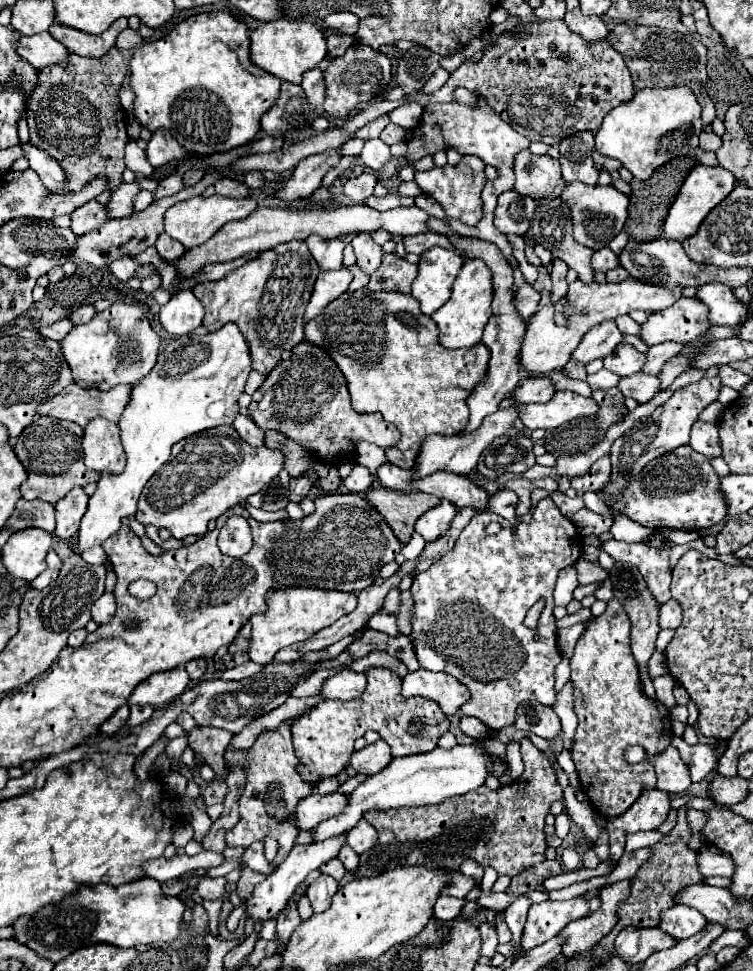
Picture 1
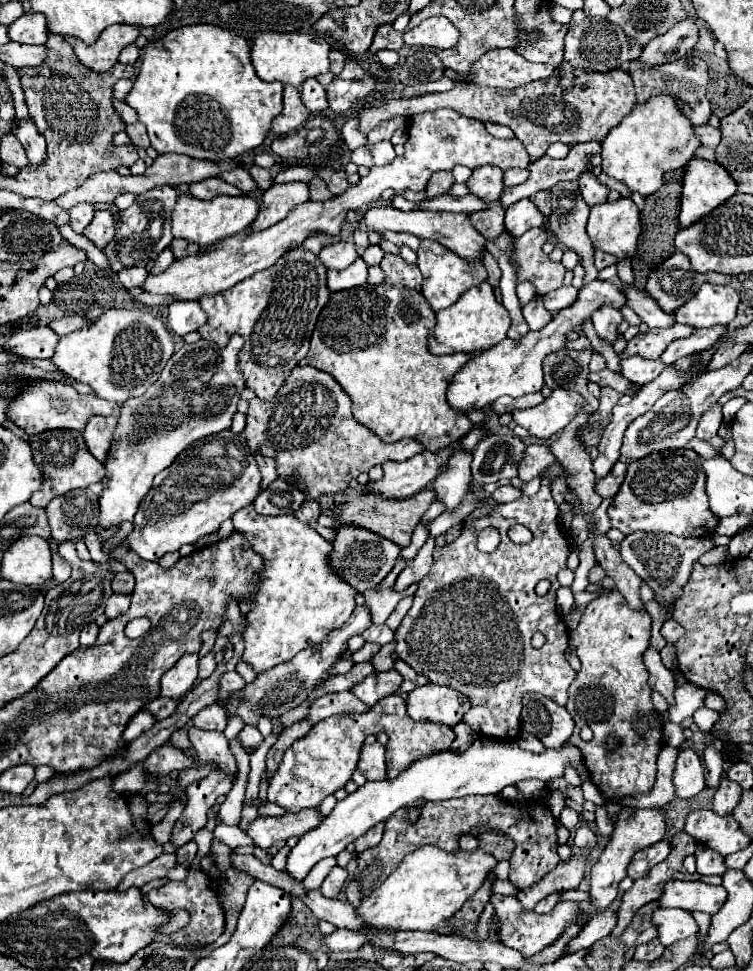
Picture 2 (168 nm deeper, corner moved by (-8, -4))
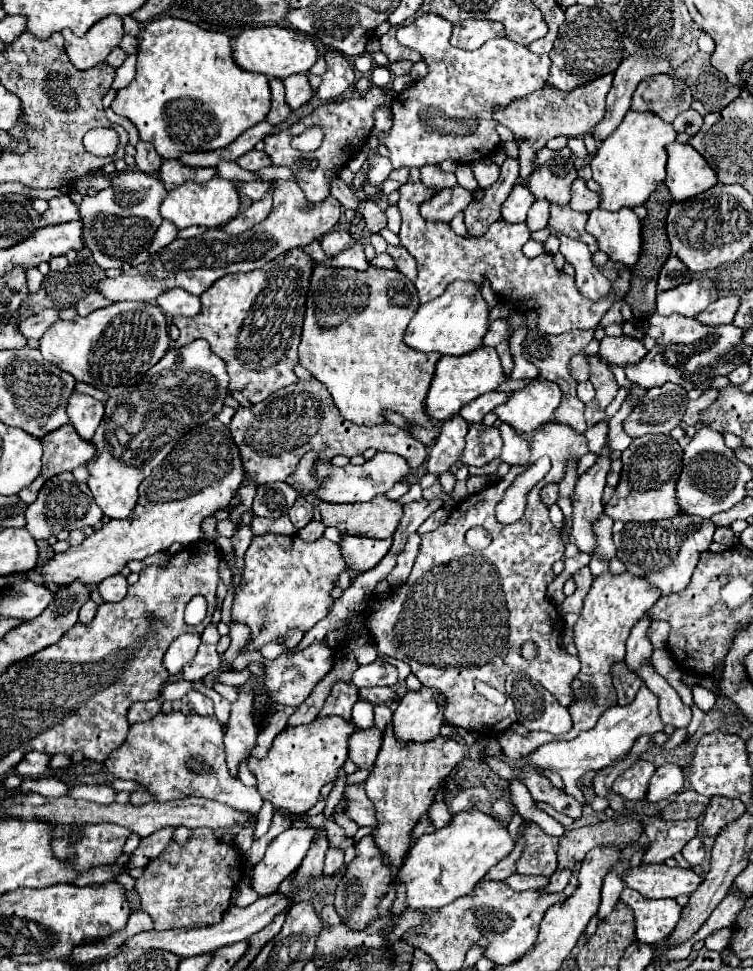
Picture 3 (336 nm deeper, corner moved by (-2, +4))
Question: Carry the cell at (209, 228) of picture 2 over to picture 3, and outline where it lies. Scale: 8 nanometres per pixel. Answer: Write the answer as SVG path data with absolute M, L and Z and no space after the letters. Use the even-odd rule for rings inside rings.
M215 177L207 183L183 183L183 187L169 191L161 203L161 217L177 225L179 229L185 229L191 225L223 227L239 213L239 207L241 207L241 199L233 181Z

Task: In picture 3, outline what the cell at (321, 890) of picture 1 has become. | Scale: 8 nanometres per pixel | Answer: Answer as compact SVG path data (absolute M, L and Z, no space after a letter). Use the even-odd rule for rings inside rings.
M329 849L329 851L327 851L327 857L325 857L323 875L325 875L325 877L331 877L331 875L335 875L341 867L343 867L343 853Z

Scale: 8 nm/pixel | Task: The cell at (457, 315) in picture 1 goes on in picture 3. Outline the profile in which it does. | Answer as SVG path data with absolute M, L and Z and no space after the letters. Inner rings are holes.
M453 281L447 291L417 309L411 319L405 343L417 351L437 351L441 355L465 355L483 345L483 337L489 331L489 307L481 295L481 287L473 281Z

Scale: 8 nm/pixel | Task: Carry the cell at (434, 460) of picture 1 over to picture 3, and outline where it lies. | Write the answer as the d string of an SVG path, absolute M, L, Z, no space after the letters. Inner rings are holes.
M377 451L373 459L365 461L363 465L355 467L355 465L345 465L345 467L335 467L331 463L323 463L319 461L315 465L315 477L319 481L323 481L323 485L319 489L315 489L315 495L321 501L331 501L331 503L363 503L363 501L371 501L373 497L387 493L395 483L405 481L411 467L405 463L403 457L395 455L395 453L387 453L387 451Z

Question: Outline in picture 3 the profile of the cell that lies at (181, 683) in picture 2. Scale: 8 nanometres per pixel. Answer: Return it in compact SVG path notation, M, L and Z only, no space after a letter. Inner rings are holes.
M185 633L185 635L177 637L177 639L169 645L169 649L167 649L167 653L165 653L165 659L163 659L163 665L165 665L167 673L169 673L171 677L177 677L177 675L181 673L183 665L189 663L189 661L195 657L197 647L199 647L199 635Z

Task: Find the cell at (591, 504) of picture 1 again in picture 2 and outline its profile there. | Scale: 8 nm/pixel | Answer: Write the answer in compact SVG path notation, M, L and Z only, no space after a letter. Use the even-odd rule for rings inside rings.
M529 443L523 451L523 459L517 465L519 479L527 483L527 481L535 479L537 475L541 475L541 471L551 463L557 463L557 459L551 455L549 447L541 445L541 443Z

